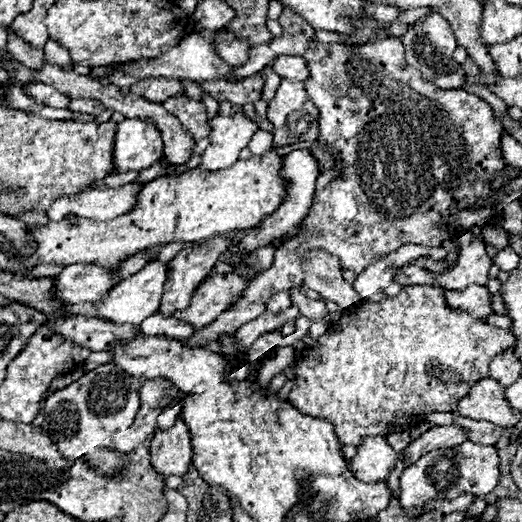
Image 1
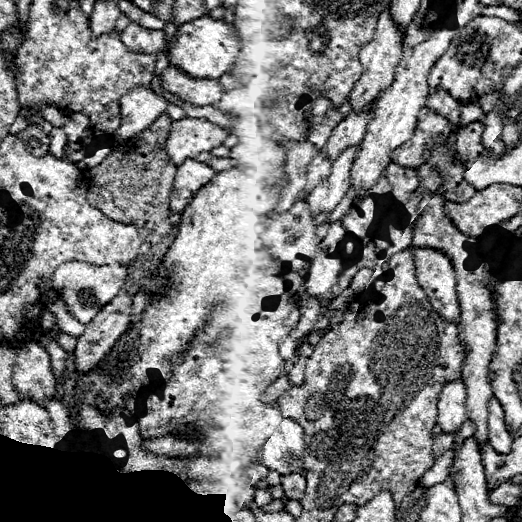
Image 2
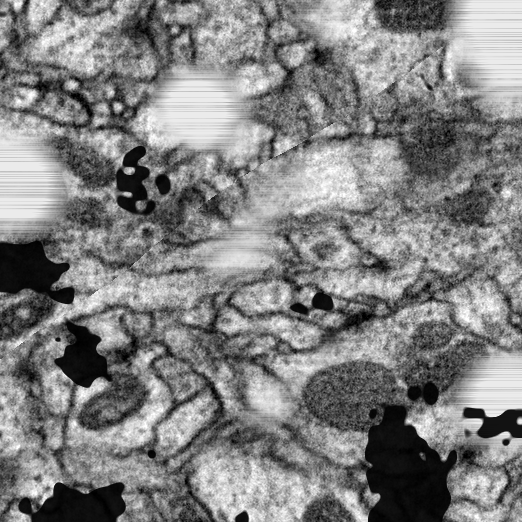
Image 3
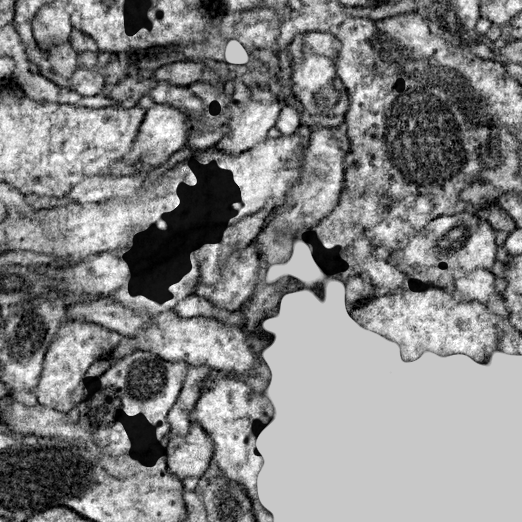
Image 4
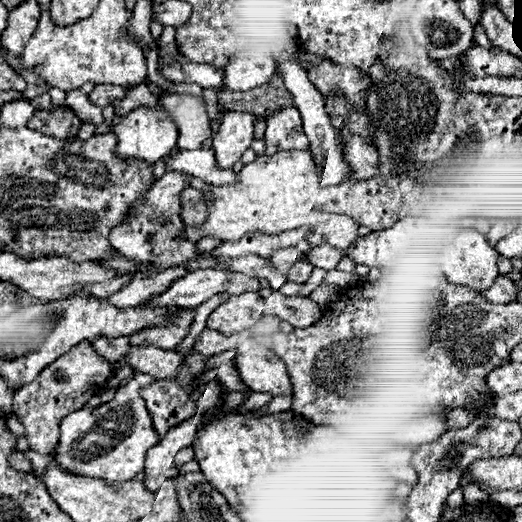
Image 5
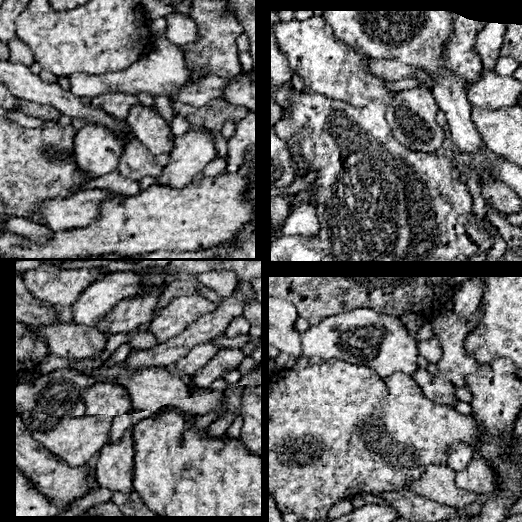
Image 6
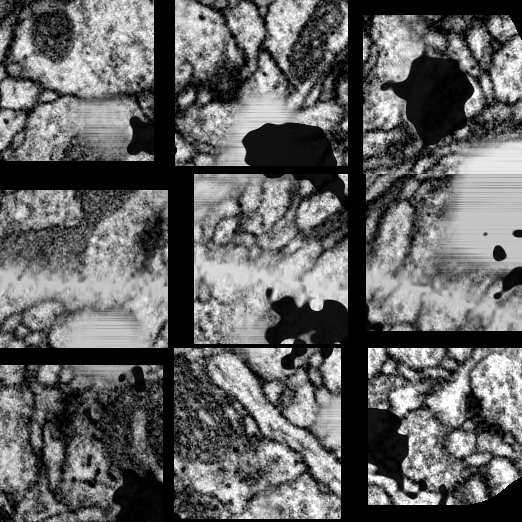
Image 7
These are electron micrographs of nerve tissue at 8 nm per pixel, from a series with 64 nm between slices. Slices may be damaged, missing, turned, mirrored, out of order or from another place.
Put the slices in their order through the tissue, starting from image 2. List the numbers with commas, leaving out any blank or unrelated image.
2, 3, 5, 7, 6, 1, 4

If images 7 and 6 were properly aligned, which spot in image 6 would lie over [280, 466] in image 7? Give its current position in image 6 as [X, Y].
[319, 121]

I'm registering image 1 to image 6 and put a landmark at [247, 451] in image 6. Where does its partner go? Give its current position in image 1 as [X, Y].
[299, 416]

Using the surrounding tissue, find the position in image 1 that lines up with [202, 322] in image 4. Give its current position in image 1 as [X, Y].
[165, 339]

